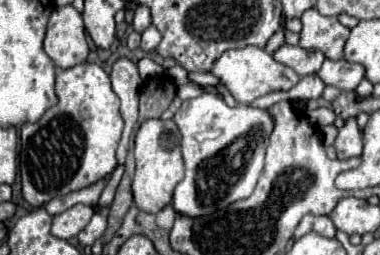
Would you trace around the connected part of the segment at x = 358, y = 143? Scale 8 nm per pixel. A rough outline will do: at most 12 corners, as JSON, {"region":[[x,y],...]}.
{"region":[[355,118],[339,130],[339,160],[361,156],[363,140]]}

